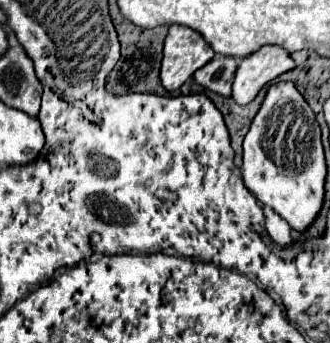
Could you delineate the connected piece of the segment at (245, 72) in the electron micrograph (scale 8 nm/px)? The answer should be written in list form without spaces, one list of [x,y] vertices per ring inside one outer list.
[[[276,45],[260,47],[252,55],[240,59],[232,83],[232,99],[240,105],[250,103],[266,83],[270,83],[284,71],[290,71],[292,67],[294,61],[290,59],[286,49]]]

